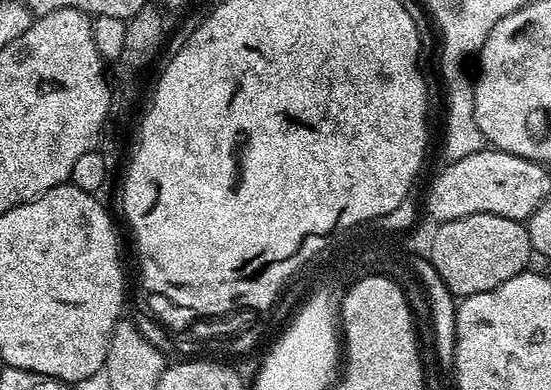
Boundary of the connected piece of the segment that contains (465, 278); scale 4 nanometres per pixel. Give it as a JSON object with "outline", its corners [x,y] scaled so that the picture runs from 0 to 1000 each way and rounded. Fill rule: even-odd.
{"outline":[[[849,549],[849,559],[800,567],[789,585],[777,659],[829,764],[900,744],[922,713],[936,713],[964,685],[962,603],[946,564],[907,559],[907,549]]]}

